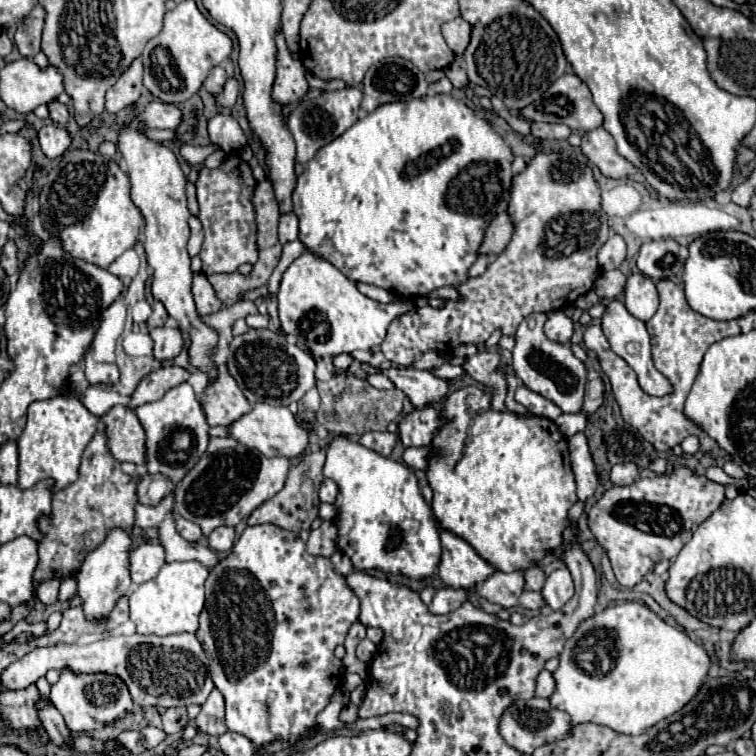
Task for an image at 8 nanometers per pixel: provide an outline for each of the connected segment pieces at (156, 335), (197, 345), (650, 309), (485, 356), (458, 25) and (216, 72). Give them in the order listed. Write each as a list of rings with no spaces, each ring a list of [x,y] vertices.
[[[177,327],[151,329],[151,339],[153,339],[153,357],[157,361],[173,359],[183,349],[183,335]]]
[[[127,125],[119,133],[119,151],[127,163],[127,171],[131,177],[131,199],[139,207],[145,219],[145,253],[147,263],[153,269],[153,283],[151,293],[157,301],[161,301],[169,313],[169,317],[177,323],[177,327],[189,337],[189,363],[207,375],[209,383],[219,377],[215,353],[219,333],[203,323],[195,309],[195,299],[191,297],[191,257],[187,253],[187,239],[189,239],[189,209],[185,197],[187,179],[173,155],[167,147],[147,139],[141,135],[133,125]]]
[[[641,273],[629,275],[625,285],[625,305],[633,317],[641,321],[651,319],[659,305],[655,283]]]
[[[483,351],[473,357],[467,357],[463,363],[463,369],[467,375],[471,375],[481,385],[489,387],[493,393],[491,409],[495,411],[507,411],[505,397],[507,397],[507,377],[503,377],[503,369],[499,365],[503,363],[503,357],[497,351]]]
[[[455,17],[453,21],[447,21],[443,27],[443,37],[445,37],[445,43],[449,45],[449,49],[455,53],[455,55],[463,55],[467,45],[469,45],[469,35],[471,35],[471,25],[461,19],[461,17]]]
[[[217,65],[217,67],[213,67],[213,69],[209,71],[209,75],[207,75],[207,79],[205,79],[203,85],[205,85],[205,89],[207,89],[211,95],[217,95],[217,93],[223,89],[225,81],[227,81],[225,69],[223,69],[221,65]]]

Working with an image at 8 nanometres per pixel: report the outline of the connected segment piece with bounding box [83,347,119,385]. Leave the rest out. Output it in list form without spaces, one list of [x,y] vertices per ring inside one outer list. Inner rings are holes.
[[[93,347],[87,349],[83,361],[85,361],[85,375],[87,375],[91,385],[97,385],[97,383],[109,383],[109,385],[117,383],[117,379],[119,379],[117,365],[115,363],[97,363],[93,359]]]

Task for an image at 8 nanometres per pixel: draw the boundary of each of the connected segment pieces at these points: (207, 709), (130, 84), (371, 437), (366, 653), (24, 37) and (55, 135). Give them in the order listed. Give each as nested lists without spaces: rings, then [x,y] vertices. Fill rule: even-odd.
[[[215,689],[209,699],[203,703],[201,707],[201,713],[197,715],[195,719],[195,725],[199,731],[205,731],[209,735],[223,735],[227,731],[227,725],[225,725],[225,701],[223,701],[223,695]]]
[[[135,59],[131,67],[117,79],[117,83],[107,91],[105,95],[105,111],[115,115],[135,103],[141,95],[141,75],[143,75],[143,65],[141,59]]]
[[[383,431],[383,433],[365,433],[359,439],[361,445],[365,445],[367,449],[377,451],[383,457],[389,457],[391,455],[391,451],[397,445],[397,441],[399,441],[397,433],[389,433],[389,431]]]
[[[363,639],[361,643],[359,643],[359,647],[357,647],[357,657],[359,657],[359,661],[371,661],[373,659],[373,655],[375,655],[375,651],[377,651],[377,647],[369,641],[369,639]]]
[[[35,5],[35,9],[23,19],[23,27],[17,27],[15,45],[21,57],[33,57],[41,51],[43,19],[45,19],[45,9],[41,5]]]
[[[45,125],[39,129],[39,143],[49,159],[57,159],[71,147],[71,135],[65,127]]]

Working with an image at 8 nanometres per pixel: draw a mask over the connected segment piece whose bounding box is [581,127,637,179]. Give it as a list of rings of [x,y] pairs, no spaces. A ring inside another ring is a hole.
[[[597,127],[589,133],[583,135],[583,141],[581,141],[581,151],[583,155],[599,167],[599,171],[605,175],[605,177],[613,177],[613,179],[623,179],[623,177],[629,177],[631,173],[635,173],[637,169],[625,161],[617,149],[615,149],[615,141],[613,137],[603,129],[603,127]]]

